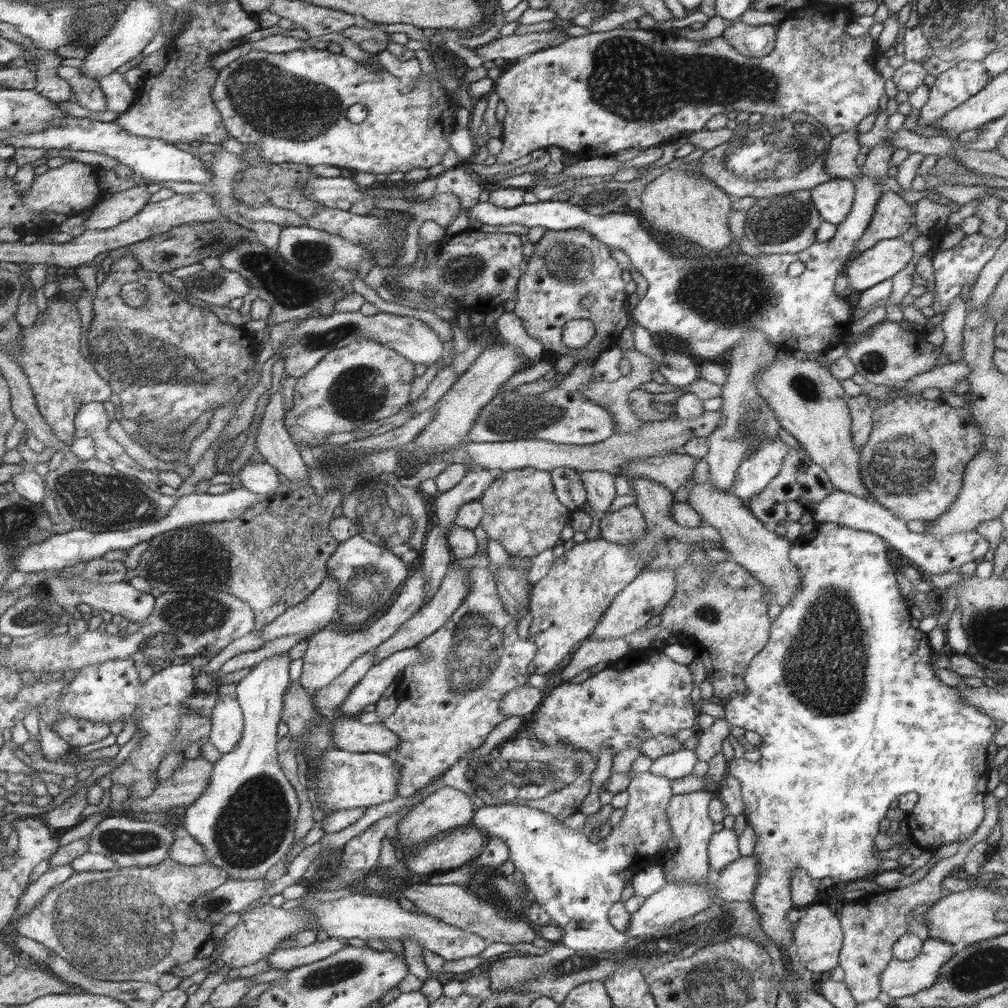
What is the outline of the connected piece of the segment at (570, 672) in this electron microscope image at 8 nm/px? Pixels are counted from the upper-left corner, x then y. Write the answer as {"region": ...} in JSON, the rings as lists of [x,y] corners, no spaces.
{"region":[[[588,638],[582,640],[580,648],[574,652],[572,660],[559,670],[554,682],[571,681],[580,672],[596,666],[599,662],[616,662],[622,659],[631,650],[628,638],[611,638],[610,640],[596,640]]]}

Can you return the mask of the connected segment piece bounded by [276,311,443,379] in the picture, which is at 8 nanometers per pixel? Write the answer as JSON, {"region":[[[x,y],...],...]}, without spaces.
{"region":[[[360,311],[332,312],[329,315],[302,319],[299,324],[286,334],[286,338],[276,351],[280,360],[284,360],[285,374],[299,379],[311,372],[329,353],[342,349],[359,338],[373,338],[382,346],[396,351],[404,358],[416,364],[432,365],[442,358],[442,341],[429,325],[412,316],[401,316],[393,313],[378,311],[372,316],[365,316]]]}

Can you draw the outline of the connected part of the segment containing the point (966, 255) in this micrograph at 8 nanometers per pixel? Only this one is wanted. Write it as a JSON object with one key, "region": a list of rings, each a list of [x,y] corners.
{"region":[[[980,234],[966,235],[960,243],[952,248],[937,252],[931,257],[934,268],[934,298],[931,307],[936,310],[935,314],[945,313],[949,304],[960,296],[960,291],[964,284],[975,284],[979,277],[980,271],[994,256],[1001,242],[1006,240],[1007,236],[990,239]]]}

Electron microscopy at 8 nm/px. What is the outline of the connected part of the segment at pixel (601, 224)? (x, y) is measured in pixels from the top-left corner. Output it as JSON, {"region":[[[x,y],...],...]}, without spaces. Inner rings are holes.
{"region":[[[884,141],[882,145],[873,147],[866,155],[864,165],[860,166],[863,175],[855,181],[856,193],[855,203],[852,211],[848,214],[847,221],[838,225],[838,229],[829,241],[822,243],[815,242],[812,246],[806,248],[798,254],[770,254],[764,252],[760,257],[746,255],[738,249],[733,254],[705,256],[704,259],[688,258],[672,252],[668,248],[662,249],[662,244],[657,242],[648,231],[644,222],[638,217],[619,211],[618,213],[608,213],[604,215],[592,215],[588,211],[566,202],[540,202],[536,204],[524,204],[516,208],[498,208],[490,202],[478,202],[468,210],[468,219],[476,220],[480,224],[490,224],[490,226],[508,226],[508,224],[520,224],[520,226],[542,226],[547,231],[552,230],[570,230],[584,229],[592,231],[600,242],[607,243],[613,249],[622,250],[630,257],[636,270],[646,278],[649,287],[644,298],[640,299],[638,306],[633,310],[633,319],[636,324],[647,328],[652,336],[659,341],[667,335],[676,336],[676,340],[684,344],[687,351],[693,358],[700,363],[703,362],[721,362],[723,354],[734,350],[740,341],[743,341],[744,333],[748,329],[757,328],[764,334],[768,335],[770,342],[780,351],[793,352],[802,351],[805,354],[819,353],[826,354],[831,348],[838,346],[850,334],[850,326],[853,320],[850,320],[850,312],[854,306],[846,302],[846,297],[836,296],[832,292],[834,278],[836,274],[845,272],[847,262],[854,256],[853,246],[859,238],[863,236],[864,231],[871,225],[872,218],[876,212],[876,206],[882,194],[886,192],[886,187],[880,183],[880,179],[887,175],[890,168],[888,162],[891,160],[894,145],[890,141]],[[792,262],[804,262],[804,272],[797,276],[788,275],[788,266]]]}

